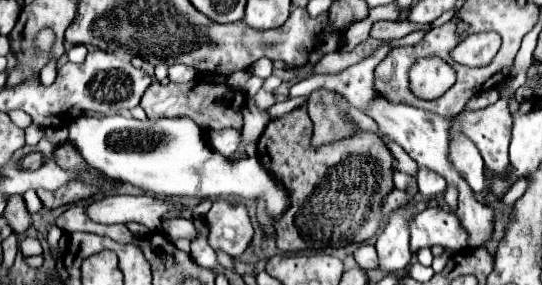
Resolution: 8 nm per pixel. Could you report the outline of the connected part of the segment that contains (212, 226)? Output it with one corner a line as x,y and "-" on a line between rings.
216,200
206,214
206,226
208,244
232,258
238,258
248,248
254,234
246,206
234,200

